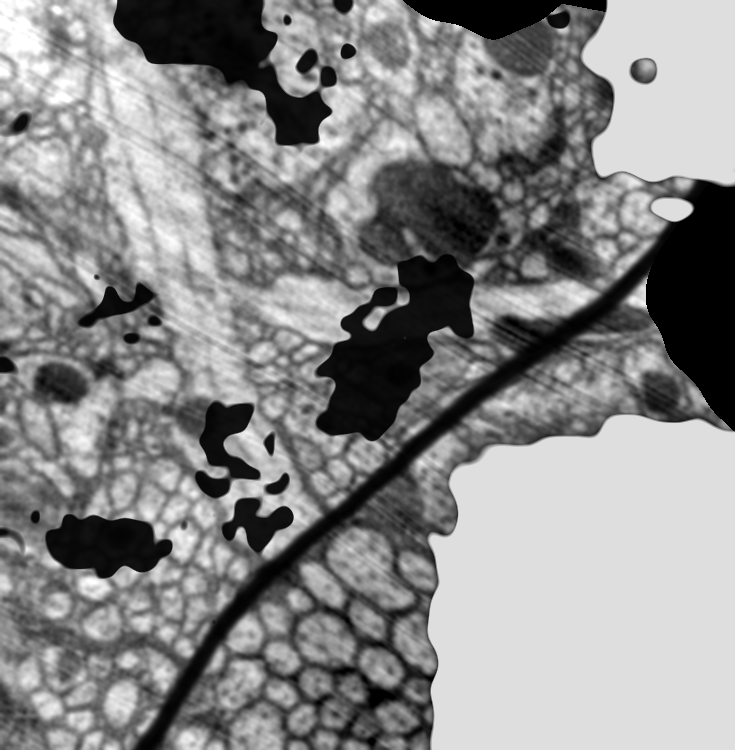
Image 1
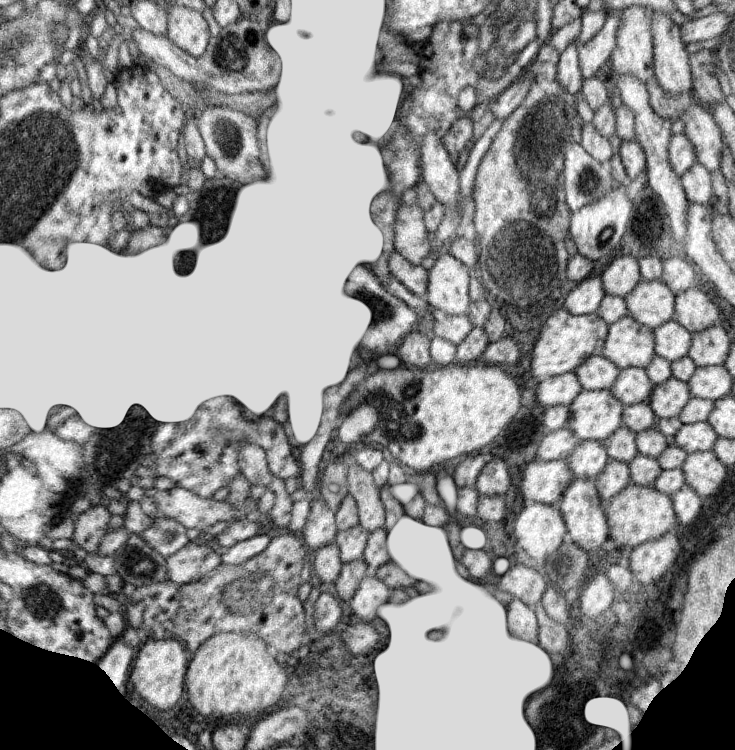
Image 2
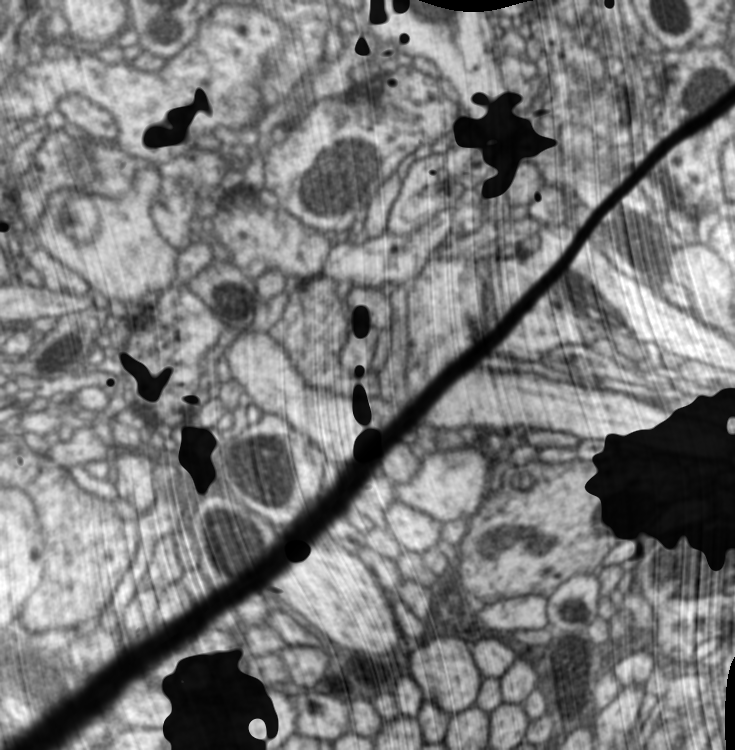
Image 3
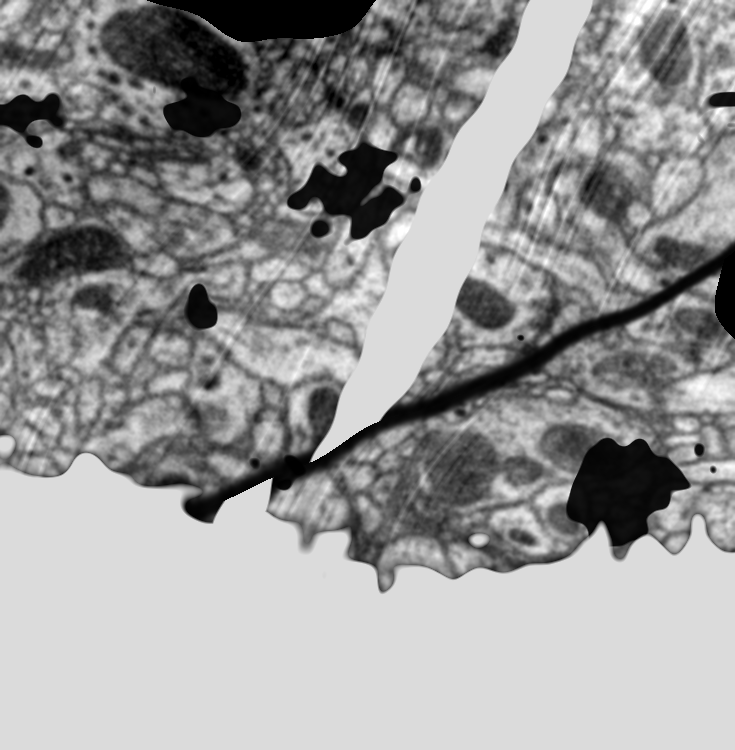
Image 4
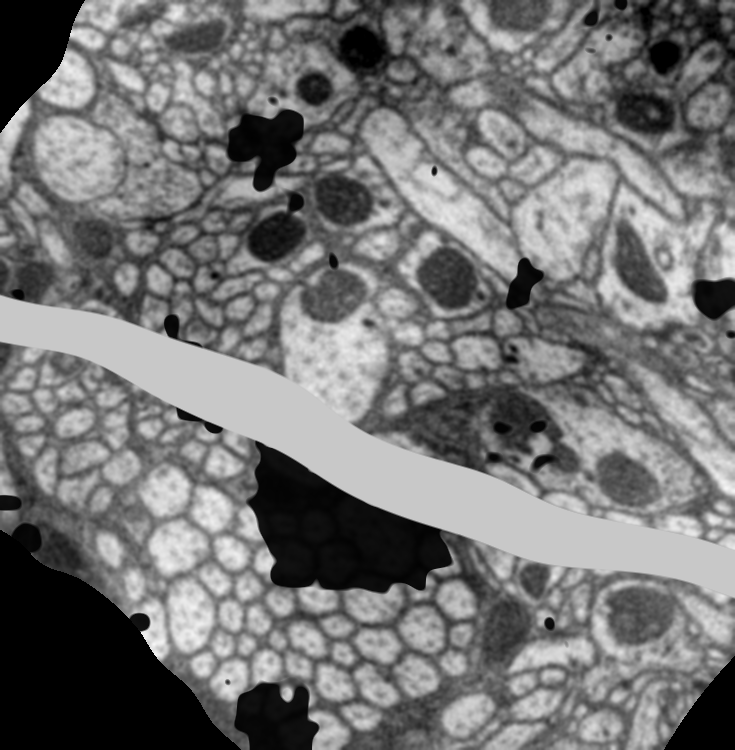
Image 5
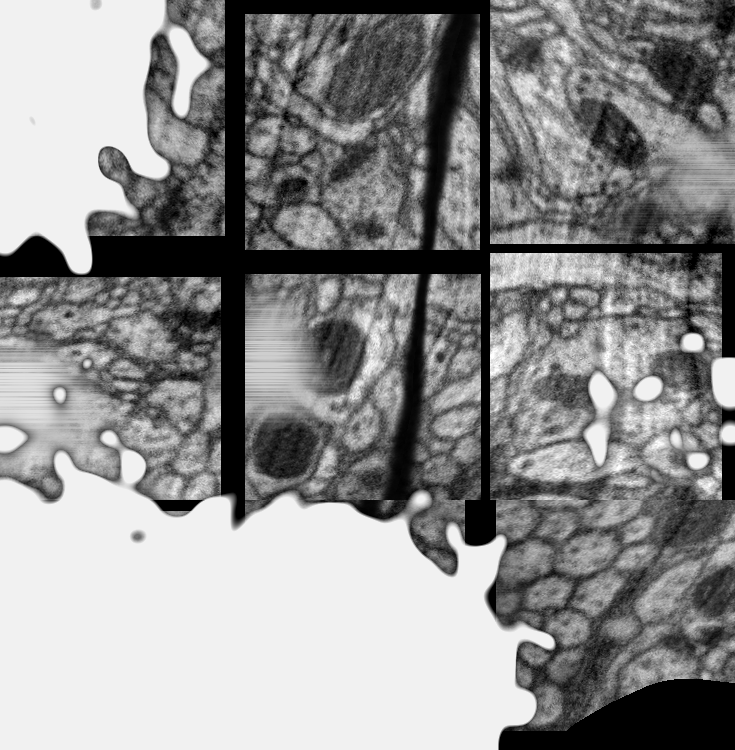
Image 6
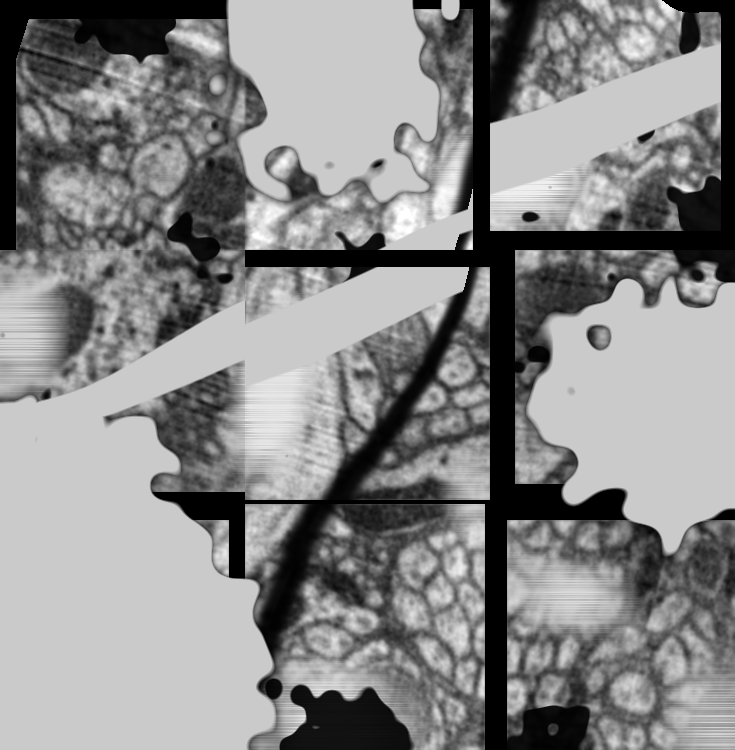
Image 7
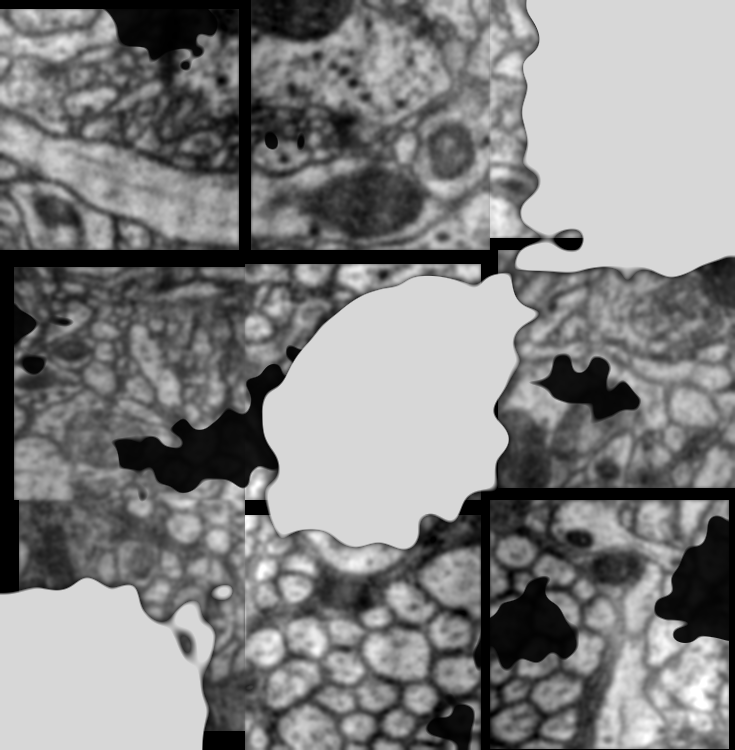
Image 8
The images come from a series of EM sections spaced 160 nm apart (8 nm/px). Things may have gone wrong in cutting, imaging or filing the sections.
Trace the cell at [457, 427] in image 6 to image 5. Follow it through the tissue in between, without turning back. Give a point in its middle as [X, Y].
[481, 352]

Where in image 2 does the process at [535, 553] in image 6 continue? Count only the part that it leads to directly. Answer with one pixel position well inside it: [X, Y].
[629, 343]

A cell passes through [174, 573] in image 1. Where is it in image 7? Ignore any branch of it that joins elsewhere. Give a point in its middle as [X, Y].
[528, 622]

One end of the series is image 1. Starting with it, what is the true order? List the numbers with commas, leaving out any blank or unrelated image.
1, 7, 8, 2, 4, 5, 3, 6

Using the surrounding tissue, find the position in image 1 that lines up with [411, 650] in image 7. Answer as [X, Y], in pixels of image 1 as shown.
[85, 511]

